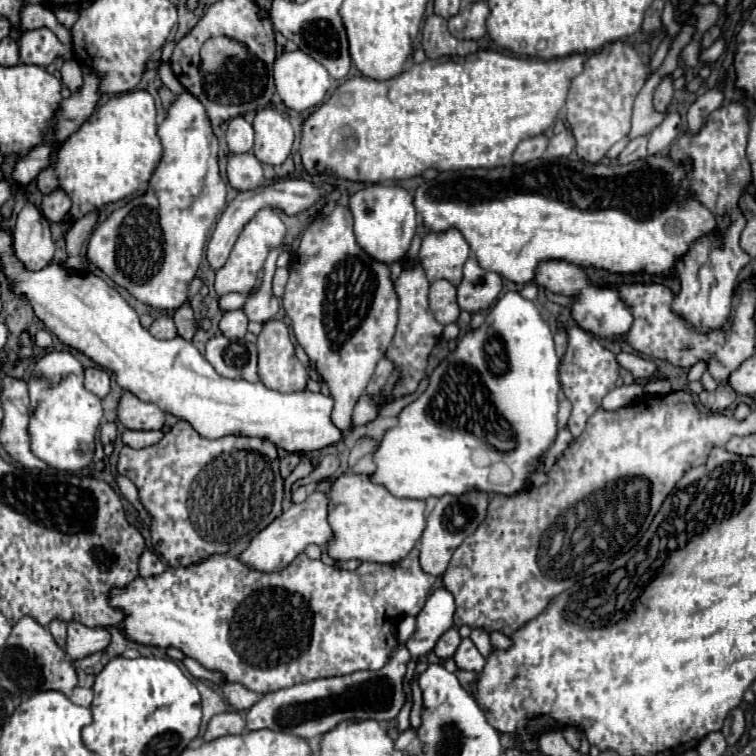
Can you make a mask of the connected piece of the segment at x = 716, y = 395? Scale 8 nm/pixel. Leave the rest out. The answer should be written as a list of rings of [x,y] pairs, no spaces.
[[[719,385],[715,391],[703,391],[699,399],[701,405],[707,407],[709,411],[723,411],[737,399],[737,393],[729,389],[729,385]]]

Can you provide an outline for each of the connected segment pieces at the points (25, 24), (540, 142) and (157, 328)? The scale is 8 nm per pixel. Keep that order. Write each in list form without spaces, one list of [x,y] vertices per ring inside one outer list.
[[[25,5],[21,9],[21,31],[31,31],[39,27],[51,27],[63,43],[71,43],[71,33],[55,19],[53,11],[45,9],[43,5]]]
[[[541,133],[541,135],[535,135],[535,137],[529,137],[525,141],[521,141],[521,145],[515,149],[513,153],[513,161],[517,165],[523,165],[527,161],[533,161],[533,159],[539,159],[543,157],[545,149],[547,149],[547,135]]]
[[[159,315],[155,321],[153,321],[153,325],[149,327],[149,331],[153,333],[153,337],[157,337],[157,339],[173,339],[175,335],[177,335],[177,329],[175,329],[175,323],[173,323],[173,319],[169,317],[169,315]]]

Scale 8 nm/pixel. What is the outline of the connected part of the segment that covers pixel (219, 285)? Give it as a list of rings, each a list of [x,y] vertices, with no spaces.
[[[259,209],[255,213],[255,217],[243,227],[231,255],[229,255],[229,261],[225,263],[225,267],[215,275],[215,291],[219,295],[227,295],[231,291],[237,291],[237,293],[249,293],[255,285],[255,279],[257,279],[257,273],[259,269],[263,267],[265,263],[265,257],[267,253],[273,249],[273,247],[279,247],[285,239],[285,225],[281,221],[281,217],[273,211],[273,209]]]

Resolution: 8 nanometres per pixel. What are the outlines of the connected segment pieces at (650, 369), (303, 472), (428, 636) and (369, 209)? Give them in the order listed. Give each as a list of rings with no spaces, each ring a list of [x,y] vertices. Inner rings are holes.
[[[619,353],[617,361],[623,369],[627,369],[639,381],[649,381],[659,373],[657,365],[651,359],[645,359],[645,357],[635,355],[635,353]]]
[[[301,455],[301,461],[299,461],[299,465],[293,469],[293,473],[285,479],[285,489],[291,489],[291,485],[295,483],[295,481],[299,481],[299,479],[303,479],[303,477],[307,477],[309,473],[313,471],[313,465],[311,465],[311,459],[309,457],[305,457],[305,455]]]
[[[437,589],[429,595],[425,607],[421,609],[421,613],[417,615],[417,629],[413,633],[413,637],[407,641],[407,649],[411,651],[411,663],[409,663],[409,675],[405,677],[405,691],[407,691],[407,699],[409,699],[409,681],[413,675],[413,667],[417,657],[429,653],[437,639],[453,627],[453,613],[455,613],[455,603],[453,603],[453,595],[447,589]]]
[[[369,185],[349,199],[349,209],[355,219],[355,237],[357,243],[381,263],[393,263],[405,259],[409,243],[417,229],[417,211],[413,205],[413,197],[407,189],[399,185]]]

